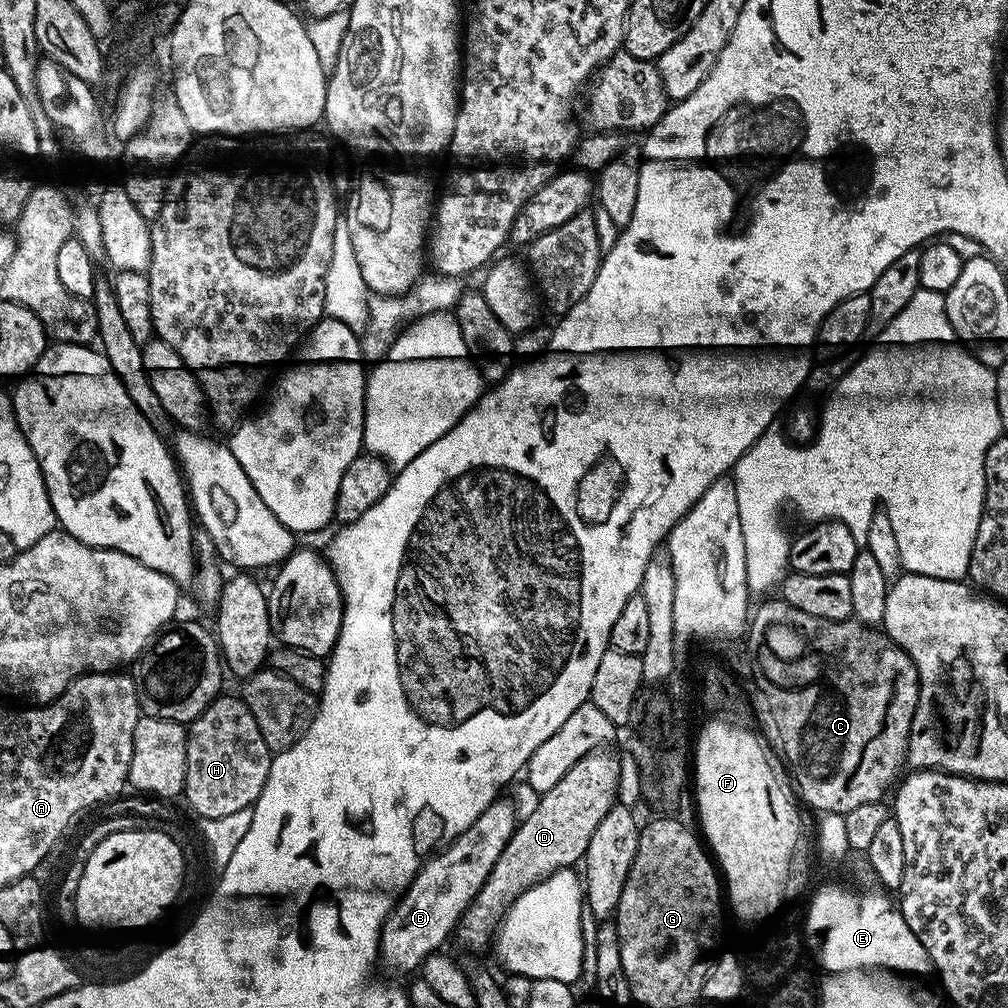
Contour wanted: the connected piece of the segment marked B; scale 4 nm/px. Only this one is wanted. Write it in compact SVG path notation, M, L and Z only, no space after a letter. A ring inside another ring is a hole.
M498 798L478 814L476 821L456 839L451 841L443 850L437 851L431 858L425 859L420 865L407 890L397 899L396 906L384 923L384 931L380 933L380 951L378 953L382 964L388 968L397 968L400 972L412 972L423 965L424 960L432 953L441 951L448 940L448 935L457 931L464 912L474 902L478 890L490 878L490 870L494 870L494 862L498 862L498 854L506 850L506 842L514 834L518 823L516 805L511 799Z

